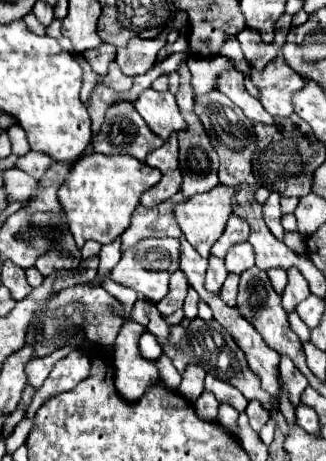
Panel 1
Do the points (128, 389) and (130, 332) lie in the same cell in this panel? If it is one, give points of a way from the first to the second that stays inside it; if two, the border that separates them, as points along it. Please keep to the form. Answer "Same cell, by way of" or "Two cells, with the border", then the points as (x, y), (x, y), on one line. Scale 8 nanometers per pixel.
Same cell, by way of (127, 362)

